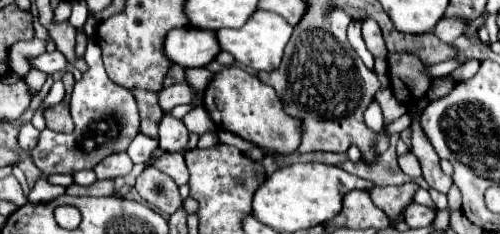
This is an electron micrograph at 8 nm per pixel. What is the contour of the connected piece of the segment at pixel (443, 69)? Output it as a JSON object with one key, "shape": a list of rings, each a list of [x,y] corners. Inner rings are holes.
{"shape":[[[447,60],[447,62],[441,62],[441,64],[437,64],[437,66],[431,66],[431,74],[435,76],[435,78],[441,78],[441,76],[449,76],[455,68],[459,68],[461,66],[461,62],[459,60]]]}

